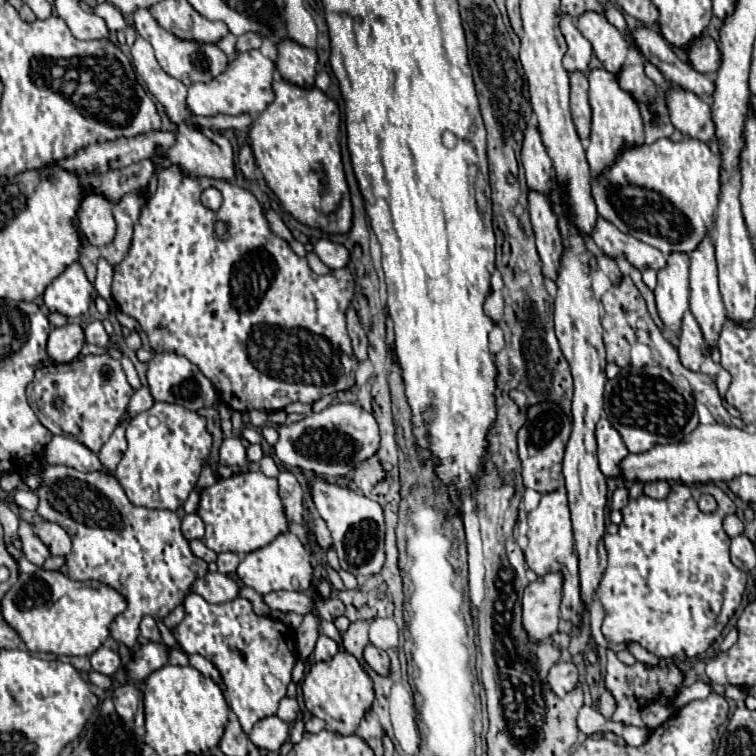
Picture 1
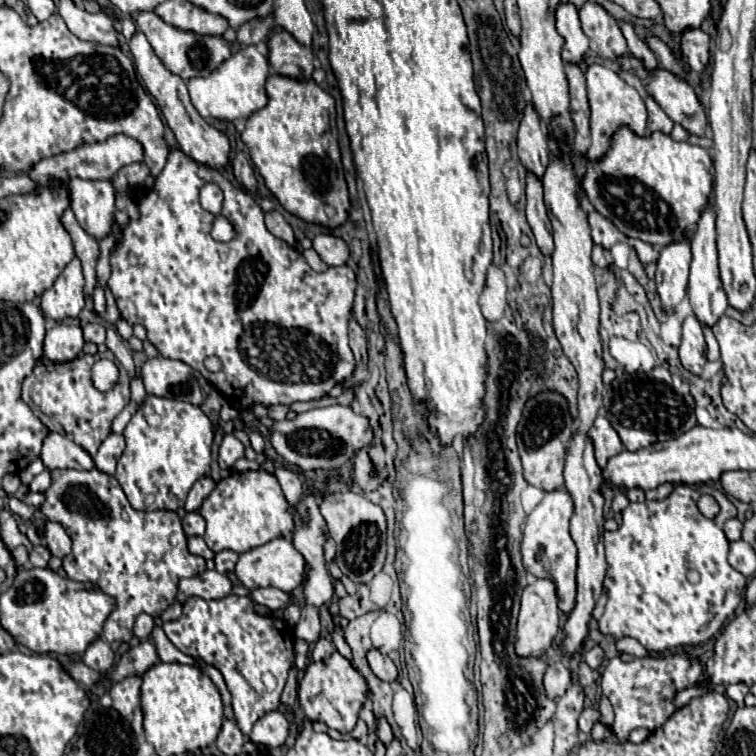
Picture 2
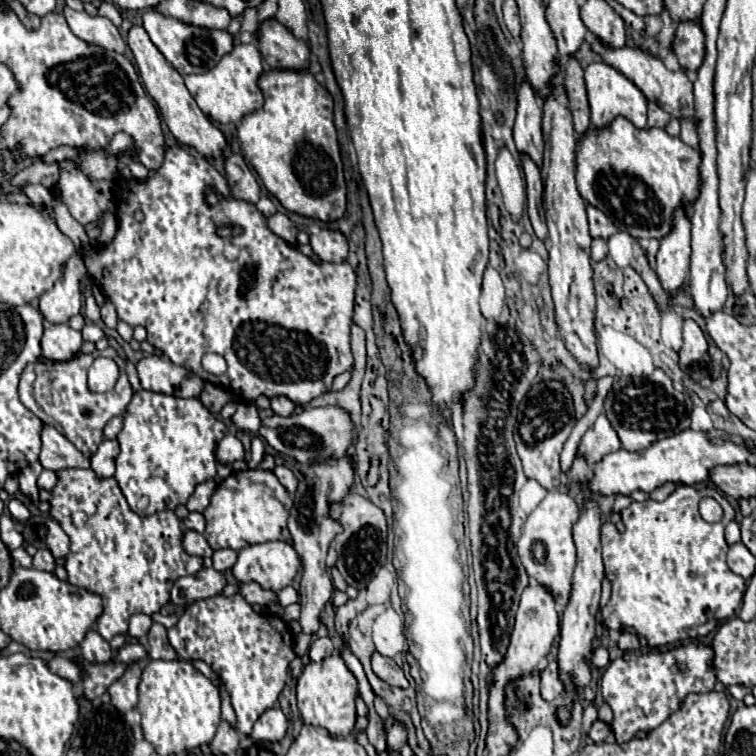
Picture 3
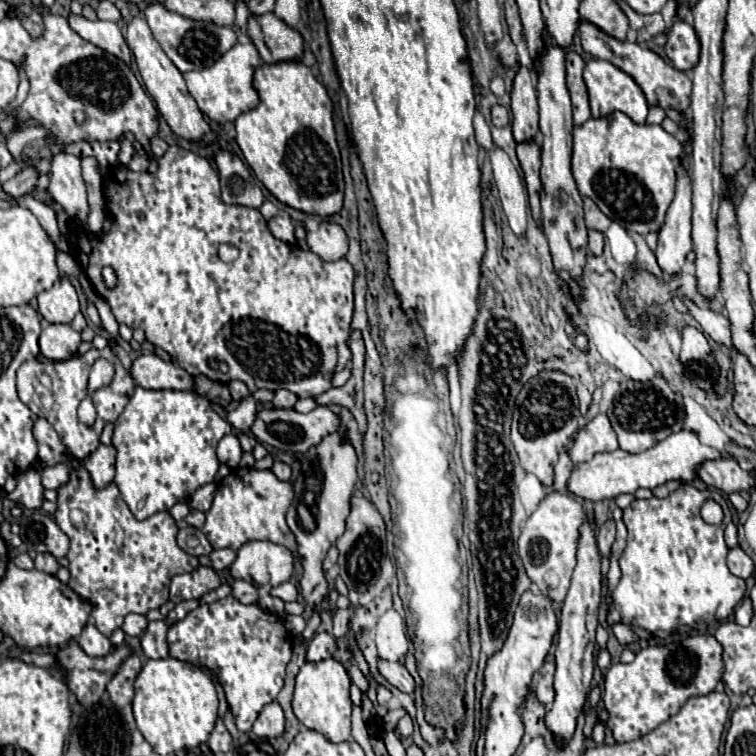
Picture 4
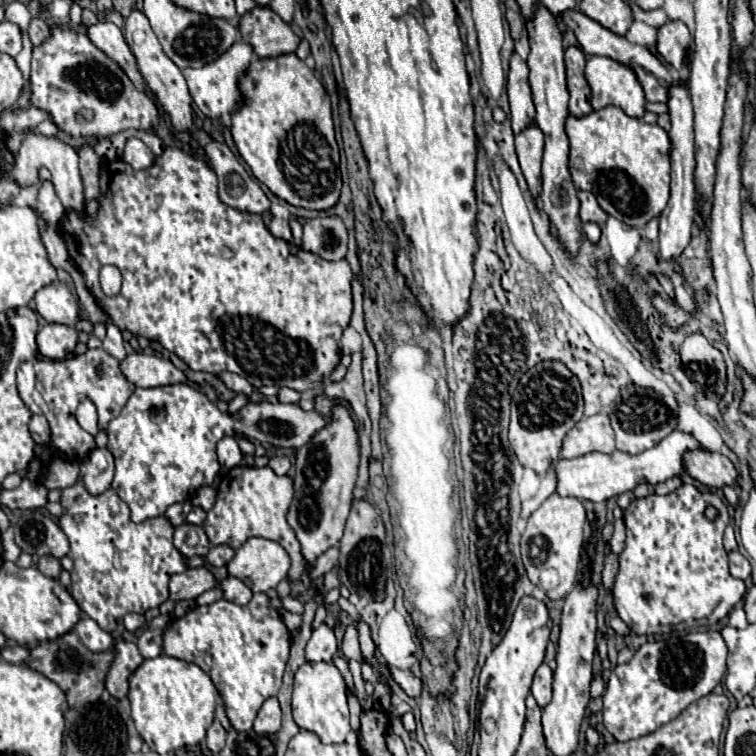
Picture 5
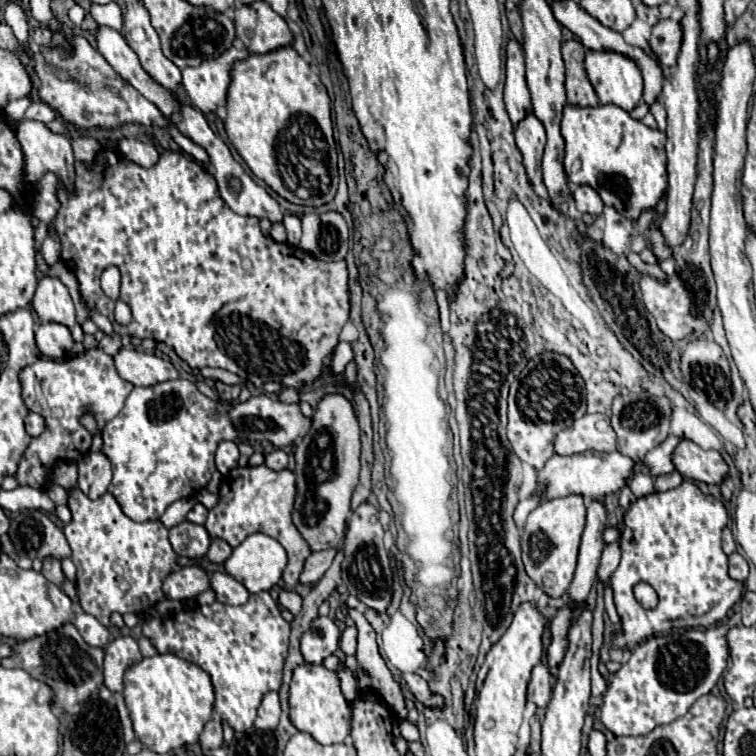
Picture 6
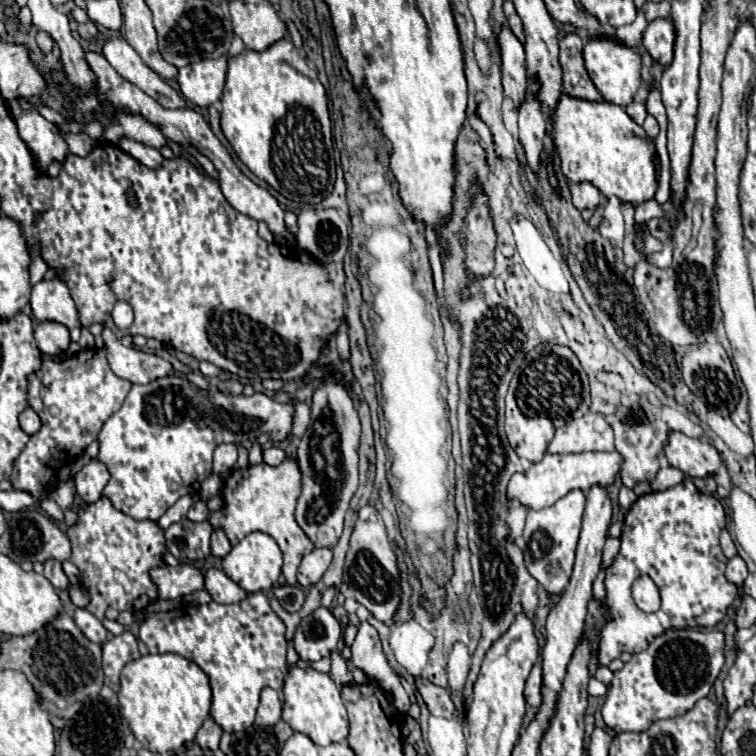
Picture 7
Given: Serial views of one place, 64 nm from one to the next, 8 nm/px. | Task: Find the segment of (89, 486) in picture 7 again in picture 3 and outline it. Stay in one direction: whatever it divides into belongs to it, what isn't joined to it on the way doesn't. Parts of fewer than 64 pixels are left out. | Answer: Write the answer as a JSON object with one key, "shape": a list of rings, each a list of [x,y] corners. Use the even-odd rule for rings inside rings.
{"shape":[[[104,440],[96,454],[90,458],[92,462],[92,470],[100,476],[100,478],[108,478],[114,476],[114,460],[118,456],[118,440]]]}

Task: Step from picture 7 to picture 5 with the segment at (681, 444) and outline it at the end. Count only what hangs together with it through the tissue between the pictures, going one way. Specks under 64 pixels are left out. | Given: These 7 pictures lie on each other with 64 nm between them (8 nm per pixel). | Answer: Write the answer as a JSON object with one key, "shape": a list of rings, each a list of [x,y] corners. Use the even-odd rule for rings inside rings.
{"shape":[[[696,450],[688,452],[684,458],[686,472],[710,488],[724,488],[724,486],[736,486],[738,482],[738,470],[736,466],[718,452],[708,450]]]}

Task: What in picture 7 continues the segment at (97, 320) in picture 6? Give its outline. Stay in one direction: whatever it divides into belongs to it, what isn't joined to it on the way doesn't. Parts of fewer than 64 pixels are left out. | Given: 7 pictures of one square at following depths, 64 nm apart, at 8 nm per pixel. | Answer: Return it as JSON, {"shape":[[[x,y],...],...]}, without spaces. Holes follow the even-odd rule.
{"shape":[[[108,326],[102,330],[102,338],[106,344],[106,356],[112,372],[132,384],[150,384],[150,380],[158,380],[162,376],[172,376],[174,368],[170,362],[156,354],[142,352],[138,348],[126,348],[112,334]]]}

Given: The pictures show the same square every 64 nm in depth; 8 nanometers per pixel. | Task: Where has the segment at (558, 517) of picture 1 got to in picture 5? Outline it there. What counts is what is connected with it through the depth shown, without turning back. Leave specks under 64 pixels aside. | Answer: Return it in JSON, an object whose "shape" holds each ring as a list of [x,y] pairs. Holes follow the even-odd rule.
{"shape":[[[552,494],[544,500],[544,504],[528,518],[526,530],[520,538],[522,562],[526,566],[528,578],[534,586],[542,588],[550,600],[564,598],[576,580],[580,570],[580,554],[584,544],[584,526],[586,526],[586,510],[578,498],[564,498]]]}

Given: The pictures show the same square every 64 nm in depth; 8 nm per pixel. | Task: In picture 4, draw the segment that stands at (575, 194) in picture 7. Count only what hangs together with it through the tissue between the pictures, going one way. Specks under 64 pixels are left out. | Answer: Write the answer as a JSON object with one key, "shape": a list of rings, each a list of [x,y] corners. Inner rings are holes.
{"shape":[[[584,198],[584,214],[586,214],[588,230],[606,232],[610,228],[610,224],[612,224],[612,220],[590,198]]]}

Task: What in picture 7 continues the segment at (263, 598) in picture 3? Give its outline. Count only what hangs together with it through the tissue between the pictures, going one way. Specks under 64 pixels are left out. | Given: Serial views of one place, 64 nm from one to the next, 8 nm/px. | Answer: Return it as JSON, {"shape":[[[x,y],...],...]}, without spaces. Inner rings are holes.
{"shape":[[[216,568],[206,572],[206,590],[210,592],[212,600],[220,604],[238,604],[246,598],[246,590],[242,590],[222,570]]]}

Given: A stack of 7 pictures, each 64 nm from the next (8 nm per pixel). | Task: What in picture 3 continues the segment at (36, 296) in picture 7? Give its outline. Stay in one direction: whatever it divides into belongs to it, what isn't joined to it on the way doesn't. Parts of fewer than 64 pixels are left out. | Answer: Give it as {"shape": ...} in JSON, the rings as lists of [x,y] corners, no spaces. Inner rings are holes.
{"shape":[[[76,254],[66,262],[62,276],[56,280],[54,288],[40,296],[40,312],[48,322],[68,322],[68,318],[80,314],[82,294],[80,282],[86,276],[86,266]]]}

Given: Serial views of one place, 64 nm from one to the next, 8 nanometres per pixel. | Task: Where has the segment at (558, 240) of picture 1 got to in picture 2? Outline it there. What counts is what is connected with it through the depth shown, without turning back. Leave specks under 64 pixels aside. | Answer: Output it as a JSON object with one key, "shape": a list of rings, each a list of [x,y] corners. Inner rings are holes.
{"shape":[[[528,174],[528,186],[526,186],[526,196],[528,196],[528,204],[526,204],[526,216],[528,216],[528,224],[536,236],[538,248],[540,252],[550,258],[554,252],[554,238],[550,232],[550,218],[548,218],[548,208],[544,204],[544,196],[542,196],[542,182],[534,176]]]}

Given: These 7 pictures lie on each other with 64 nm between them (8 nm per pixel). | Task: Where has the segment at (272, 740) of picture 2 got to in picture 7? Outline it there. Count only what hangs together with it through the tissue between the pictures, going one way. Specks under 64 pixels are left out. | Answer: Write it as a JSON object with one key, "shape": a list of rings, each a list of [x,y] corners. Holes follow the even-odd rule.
{"shape":[[[264,688],[260,694],[260,706],[256,714],[258,726],[274,726],[282,716],[282,704],[278,700],[278,692],[272,688]]]}

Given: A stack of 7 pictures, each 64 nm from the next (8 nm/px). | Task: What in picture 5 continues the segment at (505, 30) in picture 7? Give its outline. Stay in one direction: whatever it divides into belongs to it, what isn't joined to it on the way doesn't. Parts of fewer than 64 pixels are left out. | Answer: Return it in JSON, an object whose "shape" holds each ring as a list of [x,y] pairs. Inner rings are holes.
{"shape":[[[514,52],[510,60],[510,74],[508,74],[508,100],[510,100],[510,120],[514,134],[522,132],[522,128],[528,128],[534,124],[534,100],[530,92],[528,82],[528,66],[526,62]]]}

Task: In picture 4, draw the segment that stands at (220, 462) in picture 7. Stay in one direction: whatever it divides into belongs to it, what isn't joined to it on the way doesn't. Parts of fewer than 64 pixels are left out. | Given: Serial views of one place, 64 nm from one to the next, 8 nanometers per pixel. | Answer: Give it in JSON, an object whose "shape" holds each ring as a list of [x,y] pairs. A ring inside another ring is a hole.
{"shape":[[[226,434],[220,442],[218,442],[218,460],[230,468],[236,468],[238,462],[242,458],[242,448],[240,442],[234,434]]]}

